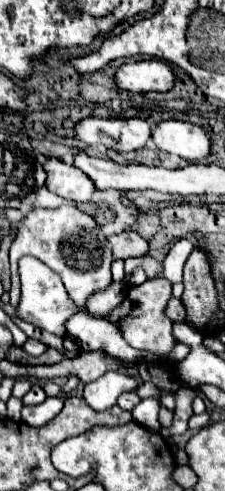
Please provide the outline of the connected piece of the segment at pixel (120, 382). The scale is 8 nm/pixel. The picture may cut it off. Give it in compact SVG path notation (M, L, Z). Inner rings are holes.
M106 372L94 382L88 382L84 386L84 400L94 408L94 410L108 410L116 404L116 398L122 392L134 392L138 388L140 380L124 374L124 372Z

